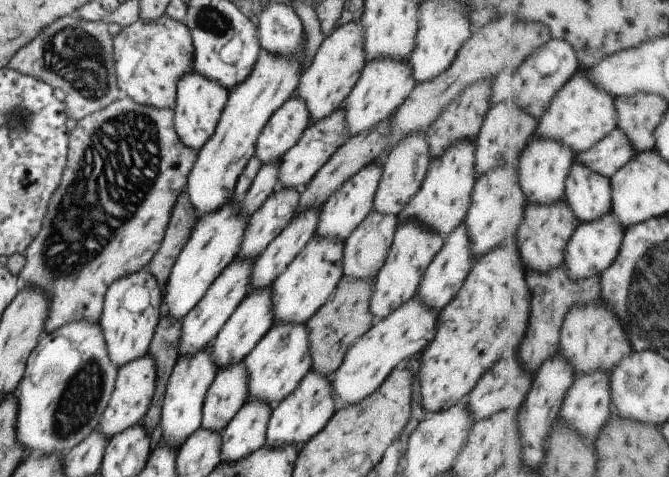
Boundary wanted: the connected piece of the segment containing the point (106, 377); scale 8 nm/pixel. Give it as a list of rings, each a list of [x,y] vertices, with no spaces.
[[[79,319],[62,324],[54,331],[41,333],[26,360],[22,379],[13,390],[17,403],[14,434],[25,455],[64,455],[97,428],[114,387],[116,370],[106,351],[98,322]]]

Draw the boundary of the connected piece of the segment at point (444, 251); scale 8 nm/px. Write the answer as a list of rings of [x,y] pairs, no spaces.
[[[461,222],[444,237],[439,252],[437,252],[433,260],[427,265],[419,281],[415,298],[425,303],[428,307],[431,307],[435,312],[439,312],[455,296],[458,288],[463,284],[472,262],[473,258],[470,254],[468,232],[466,231],[465,224]]]

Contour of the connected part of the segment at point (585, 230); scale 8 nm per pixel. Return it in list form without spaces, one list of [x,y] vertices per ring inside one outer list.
[[[611,213],[597,220],[581,222],[569,241],[564,260],[570,277],[573,280],[588,279],[607,271],[619,256],[626,232],[627,230],[622,227],[622,222]]]

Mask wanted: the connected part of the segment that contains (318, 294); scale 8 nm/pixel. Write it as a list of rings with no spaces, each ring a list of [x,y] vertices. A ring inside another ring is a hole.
[[[315,234],[303,245],[297,256],[279,273],[269,288],[275,323],[304,324],[330,299],[343,275],[342,248],[341,239],[330,239]]]

